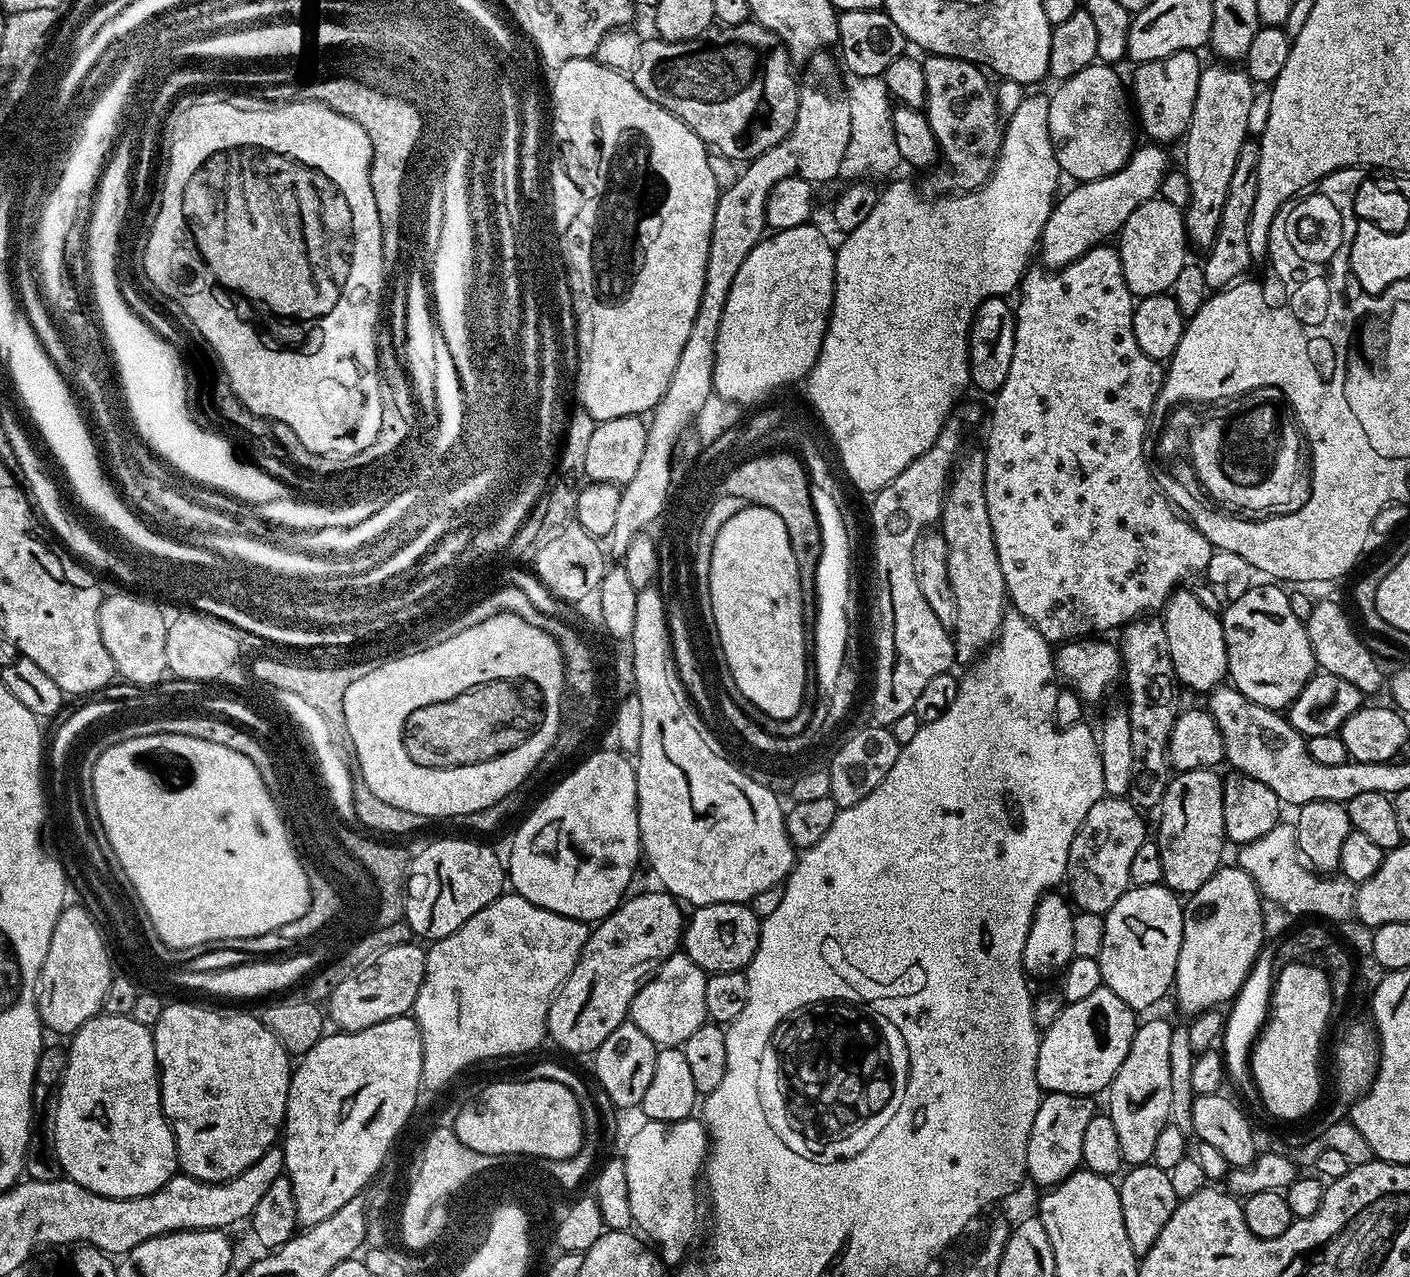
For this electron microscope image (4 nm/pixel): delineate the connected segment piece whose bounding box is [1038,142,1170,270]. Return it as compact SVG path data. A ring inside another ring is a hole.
M1144 142L1137 147L1132 157L1114 174L1097 180L1077 183L1068 193L1053 203L1052 213L1040 235L1038 260L1045 269L1059 270L1070 262L1082 258L1097 246L1103 245L1107 236L1115 237L1120 227L1147 200L1157 199L1160 183L1170 170L1168 156L1163 147L1155 142Z

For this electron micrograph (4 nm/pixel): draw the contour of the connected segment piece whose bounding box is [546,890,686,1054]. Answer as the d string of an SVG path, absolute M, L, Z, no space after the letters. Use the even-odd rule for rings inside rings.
M666 891L640 892L637 896L629 895L609 916L605 916L589 931L588 941L584 944L582 954L570 970L566 982L556 991L552 1005L548 1007L548 1026L546 1029L550 1040L568 1052L595 1052L619 1024L629 1019L628 1007L642 990L642 986L675 952L681 951L684 939L686 912L681 901Z

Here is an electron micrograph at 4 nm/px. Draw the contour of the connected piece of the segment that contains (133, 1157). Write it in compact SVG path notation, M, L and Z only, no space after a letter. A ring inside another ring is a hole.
M97 1014L74 1033L71 1037L72 1045L67 1045L68 1065L58 1085L60 1097L56 1100L56 1117L52 1120L52 1144L56 1147L54 1158L60 1164L60 1171L67 1179L78 1182L78 1186L82 1186L94 1194L102 1194L110 1198L145 1196L161 1188L171 1176L177 1175L176 1139L160 1101L160 1070L156 1062L156 1043L152 1041L152 1033L153 1029L142 1026L131 1016Z

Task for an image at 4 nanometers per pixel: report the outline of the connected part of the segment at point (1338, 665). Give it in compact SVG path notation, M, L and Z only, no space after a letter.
M1317 599L1312 605L1312 613L1306 622L1310 646L1314 650L1317 665L1330 674L1338 674L1338 678L1346 678L1346 682L1358 686L1358 690L1365 694L1376 692L1380 683L1385 683L1386 676L1380 673L1372 652L1356 637L1348 616L1332 600Z

